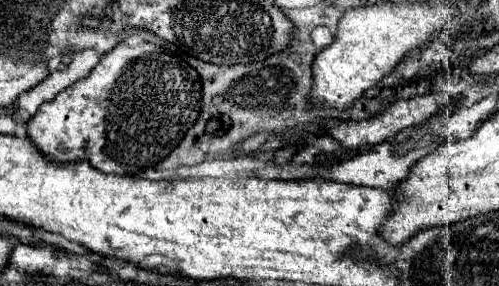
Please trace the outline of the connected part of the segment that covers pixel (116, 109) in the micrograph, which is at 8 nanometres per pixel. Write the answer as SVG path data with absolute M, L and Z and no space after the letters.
M119 42L101 58L101 62L89 72L87 78L77 80L69 88L61 90L53 100L39 106L37 114L29 120L27 136L43 154L55 162L87 160L93 168L105 174L135 176L139 170L155 168L161 164L179 146L187 130L197 122L199 114L201 76L193 66L181 64L179 58L149 42L143 42L139 46Z

